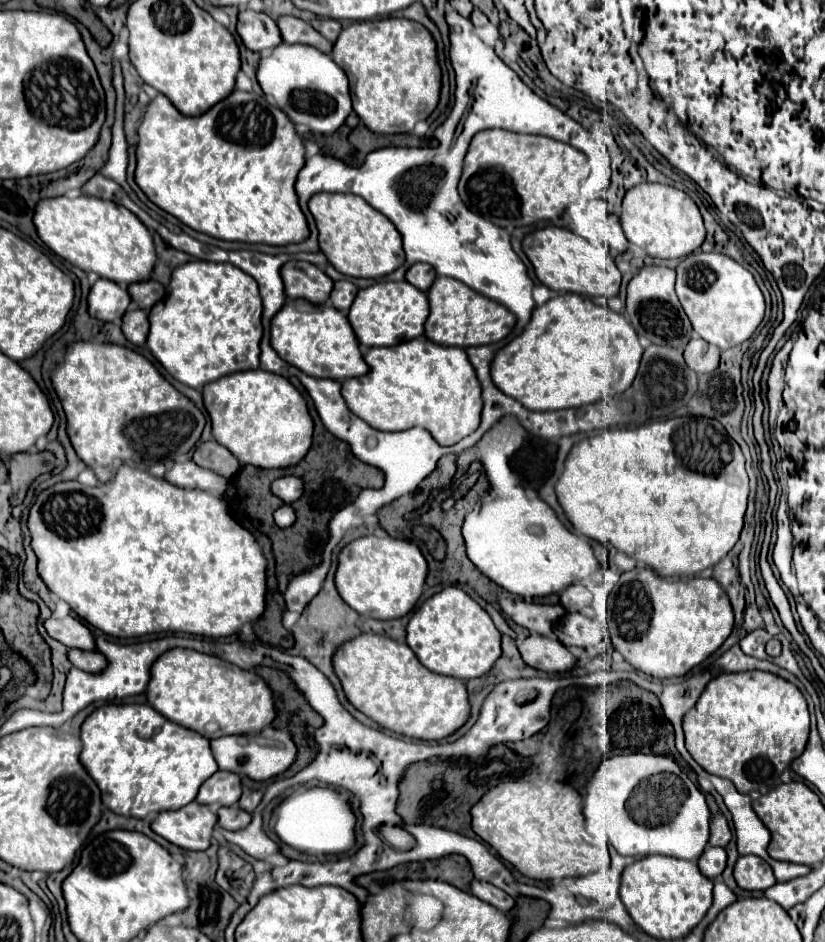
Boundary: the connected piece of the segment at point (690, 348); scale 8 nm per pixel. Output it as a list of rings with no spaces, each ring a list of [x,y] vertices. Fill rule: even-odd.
[[[701,338],[689,340],[689,344],[685,348],[685,362],[697,374],[713,372],[719,364],[719,356],[721,356],[721,350]]]

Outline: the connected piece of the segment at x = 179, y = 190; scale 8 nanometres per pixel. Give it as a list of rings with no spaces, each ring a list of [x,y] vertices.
[[[233,90],[225,100],[221,100],[219,104],[215,104],[211,110],[207,110],[201,116],[185,116],[181,114],[167,96],[159,94],[147,108],[143,122],[139,126],[139,144],[137,144],[137,172],[135,172],[135,180],[139,184],[139,188],[147,194],[147,198],[157,204],[161,210],[173,214],[175,218],[179,218],[181,222],[185,222],[187,226],[191,226],[193,230],[199,230],[203,234],[209,234],[213,238],[221,238],[221,240],[235,240],[235,242],[249,242],[249,244],[273,244],[273,246],[285,246],[285,244],[293,244],[293,242],[303,242],[309,238],[309,226],[307,226],[307,218],[301,212],[299,204],[297,204],[297,192],[295,192],[295,180],[297,174],[301,172],[301,168],[305,166],[305,146],[301,136],[295,132],[295,124],[285,116],[285,112],[281,112],[275,104],[271,104],[265,96],[259,96],[255,92],[241,92],[241,90]]]

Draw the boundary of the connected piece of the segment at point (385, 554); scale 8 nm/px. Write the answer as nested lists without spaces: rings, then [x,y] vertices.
[[[363,536],[345,546],[339,554],[335,584],[341,598],[359,614],[375,620],[393,620],[409,614],[423,594],[427,562],[413,542],[391,536]]]

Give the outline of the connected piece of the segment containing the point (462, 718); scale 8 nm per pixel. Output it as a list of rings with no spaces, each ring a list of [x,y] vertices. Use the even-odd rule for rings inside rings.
[[[361,634],[333,656],[333,668],[351,704],[387,730],[417,740],[443,740],[457,732],[471,714],[463,680],[427,670],[407,644],[379,634]]]

